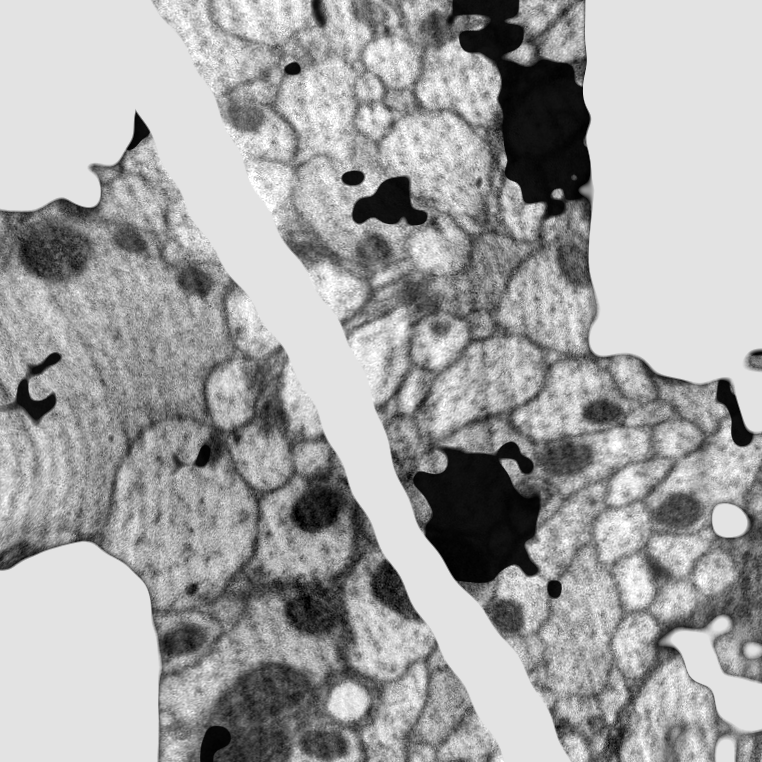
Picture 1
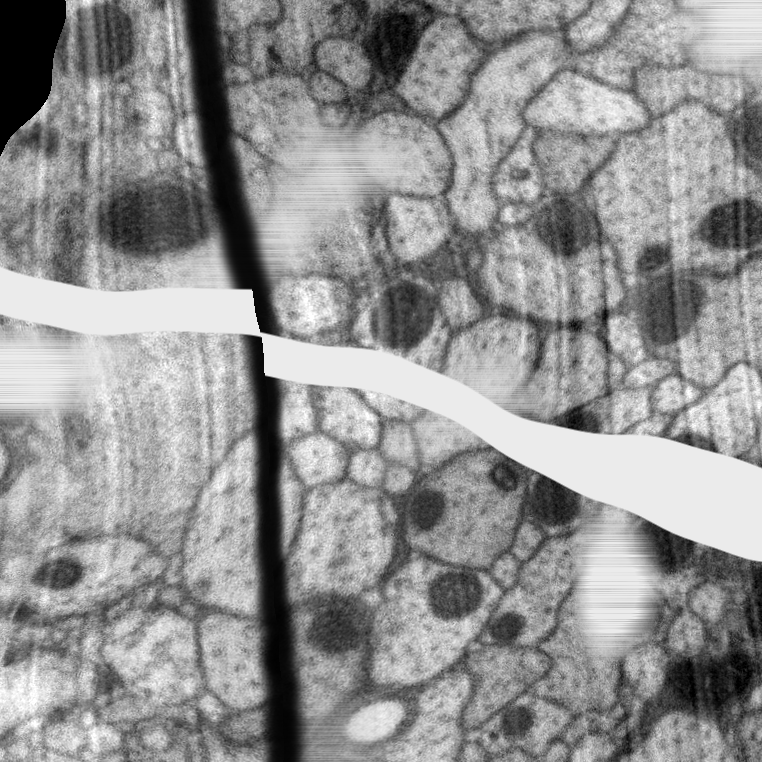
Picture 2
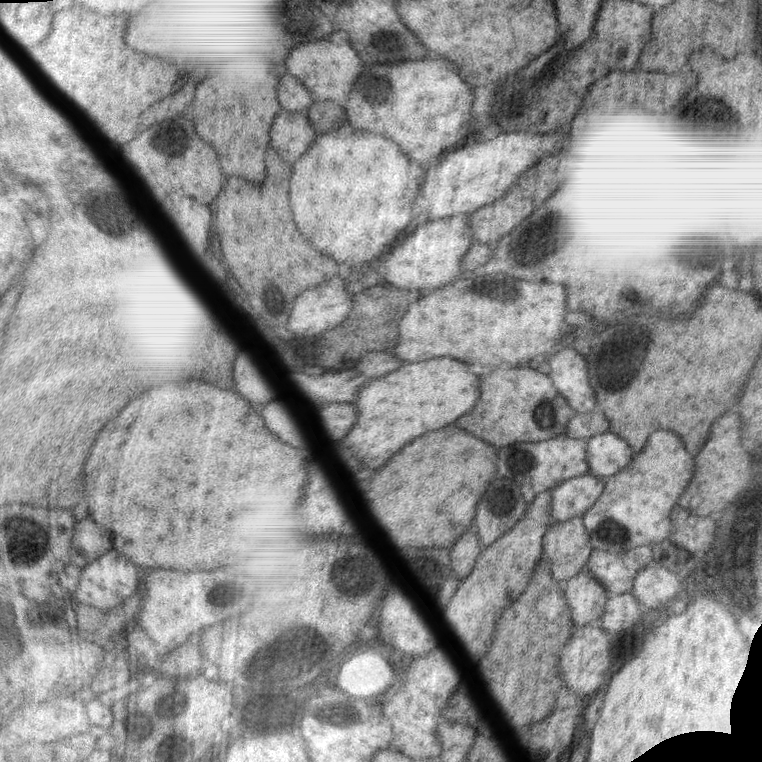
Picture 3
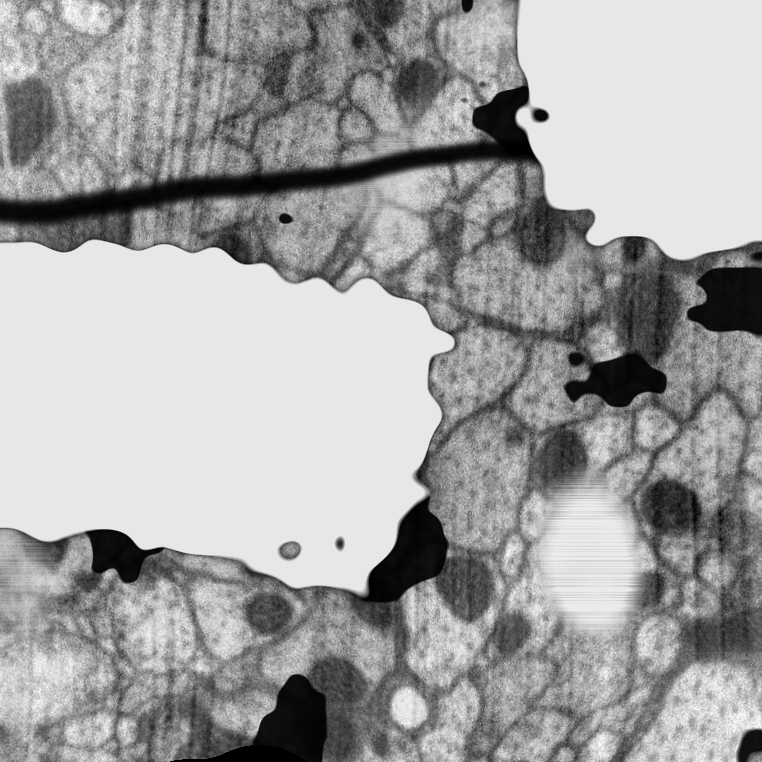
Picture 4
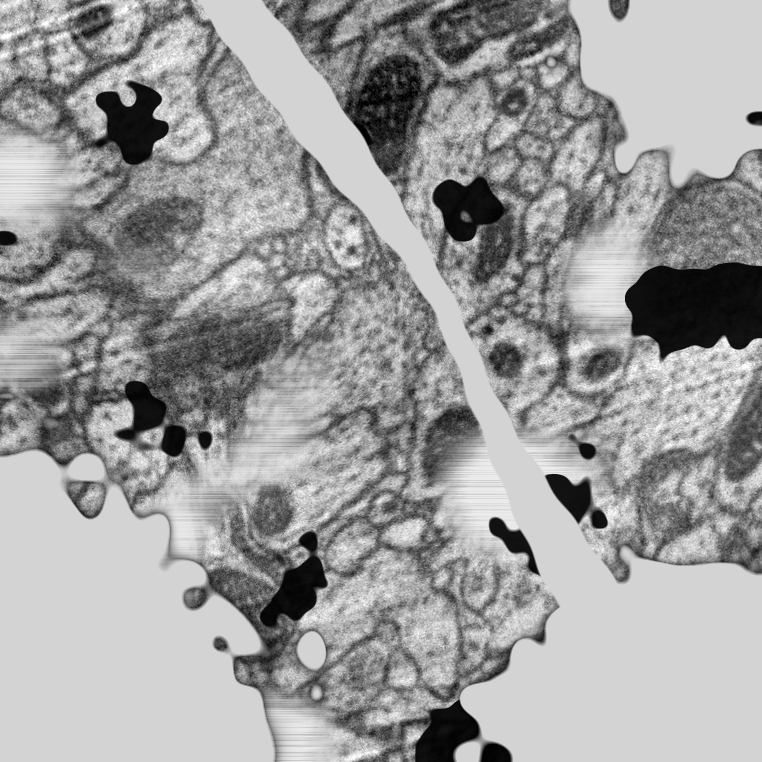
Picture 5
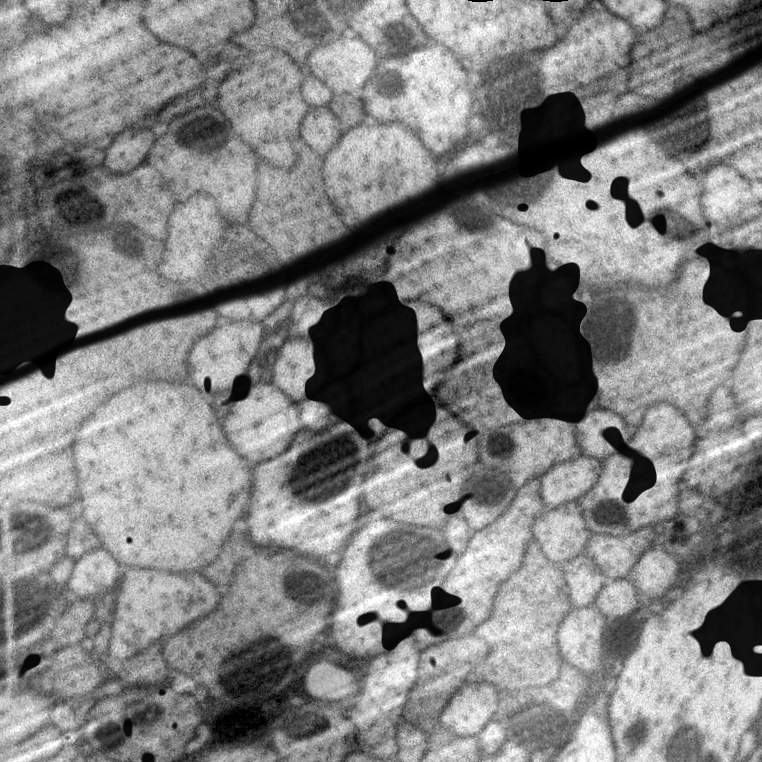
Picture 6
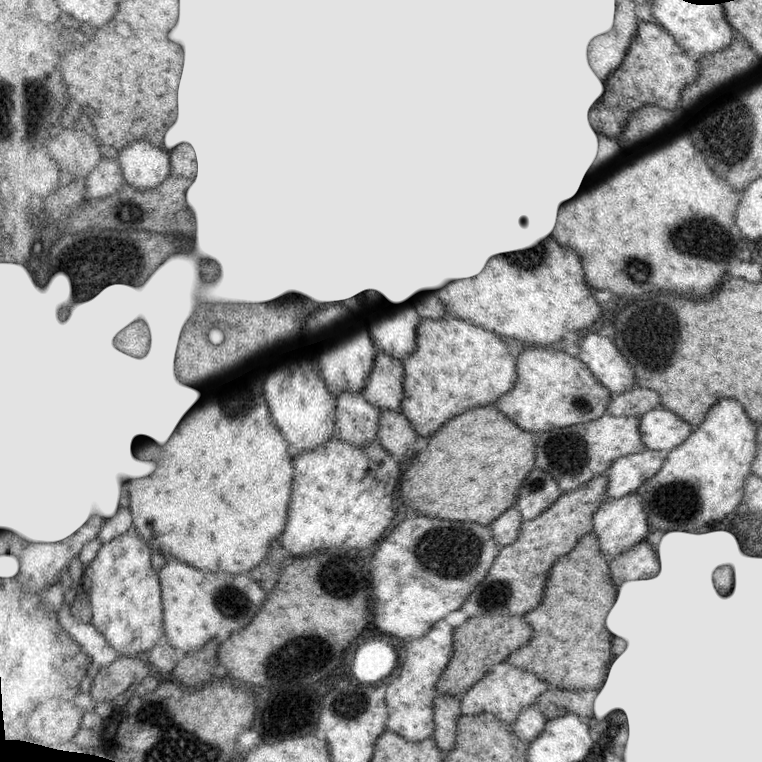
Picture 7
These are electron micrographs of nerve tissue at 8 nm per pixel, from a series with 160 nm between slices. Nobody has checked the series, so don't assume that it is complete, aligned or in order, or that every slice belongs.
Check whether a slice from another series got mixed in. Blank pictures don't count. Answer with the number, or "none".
5

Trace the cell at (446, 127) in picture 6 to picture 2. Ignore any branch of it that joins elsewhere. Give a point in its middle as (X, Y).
(433, 86)

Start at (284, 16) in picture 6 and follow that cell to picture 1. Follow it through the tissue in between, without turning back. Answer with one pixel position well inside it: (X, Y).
(357, 11)

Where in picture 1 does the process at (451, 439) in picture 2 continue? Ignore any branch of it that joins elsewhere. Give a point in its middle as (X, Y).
(495, 377)

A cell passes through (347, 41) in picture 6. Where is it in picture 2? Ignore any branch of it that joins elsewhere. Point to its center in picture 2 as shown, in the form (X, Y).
(349, 61)

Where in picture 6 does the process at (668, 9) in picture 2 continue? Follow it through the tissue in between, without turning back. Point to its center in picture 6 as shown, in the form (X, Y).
(533, 101)

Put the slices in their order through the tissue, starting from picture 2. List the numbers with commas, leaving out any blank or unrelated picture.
2, 4, 7, 1, 3, 6

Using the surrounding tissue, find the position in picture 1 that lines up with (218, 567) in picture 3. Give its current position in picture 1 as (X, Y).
(169, 606)

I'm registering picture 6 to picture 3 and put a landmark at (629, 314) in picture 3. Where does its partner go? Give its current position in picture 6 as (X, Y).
(626, 281)

